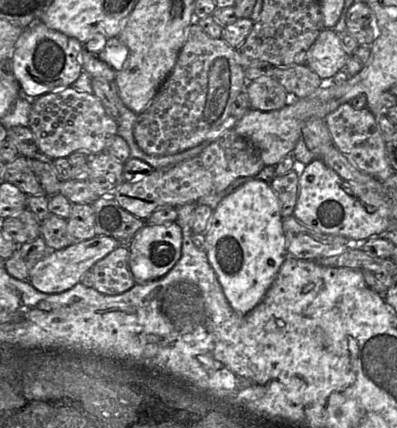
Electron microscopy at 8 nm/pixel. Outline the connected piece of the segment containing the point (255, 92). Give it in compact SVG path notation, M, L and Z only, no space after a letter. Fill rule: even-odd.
M262 76L245 84L250 107L259 111L274 111L283 108L290 100L285 88L274 78Z

